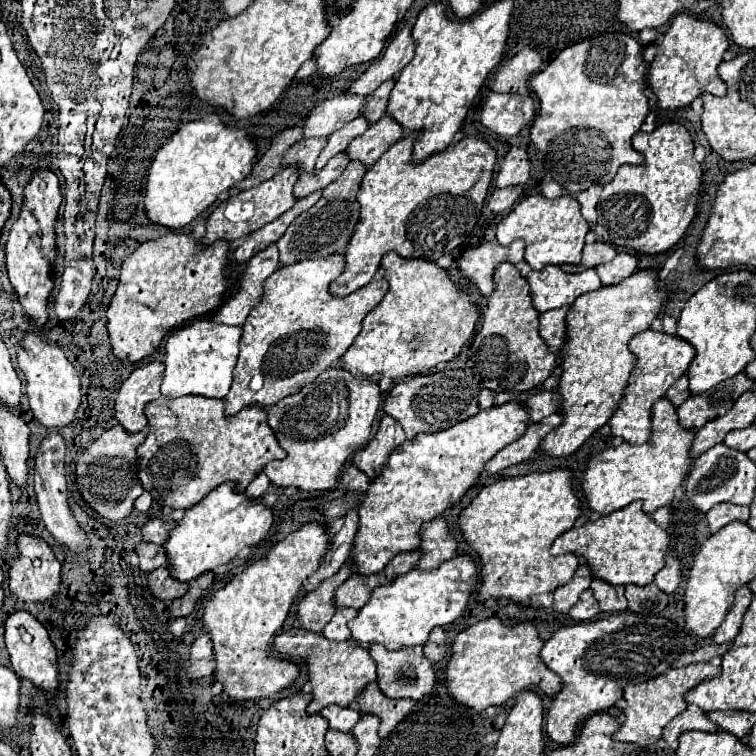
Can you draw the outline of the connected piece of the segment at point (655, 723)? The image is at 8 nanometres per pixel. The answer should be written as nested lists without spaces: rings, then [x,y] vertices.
[[[692,663],[692,665],[680,667],[680,669],[668,669],[666,673],[658,675],[658,677],[652,677],[650,681],[646,681],[642,685],[626,685],[626,689],[624,689],[626,707],[622,709],[624,721],[622,721],[620,729],[614,733],[614,741],[636,743],[636,745],[642,745],[642,747],[656,743],[662,737],[664,725],[686,709],[684,695],[692,687],[702,683],[704,679],[714,677],[718,673],[720,673],[720,667],[716,667],[712,663]]]

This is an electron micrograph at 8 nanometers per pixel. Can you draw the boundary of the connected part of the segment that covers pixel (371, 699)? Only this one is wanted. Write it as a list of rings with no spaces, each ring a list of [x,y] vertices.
[[[370,683],[366,685],[366,689],[350,703],[350,709],[358,711],[358,713],[368,713],[368,715],[376,715],[380,719],[380,727],[378,727],[378,735],[380,739],[384,739],[412,709],[414,701],[410,699],[388,699],[382,695],[382,691],[378,689],[378,683]]]

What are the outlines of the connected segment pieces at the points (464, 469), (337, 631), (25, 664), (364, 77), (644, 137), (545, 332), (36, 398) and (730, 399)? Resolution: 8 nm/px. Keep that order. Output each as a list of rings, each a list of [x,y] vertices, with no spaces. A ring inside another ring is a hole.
[[[512,401],[500,407],[480,411],[478,415],[446,431],[418,433],[418,437],[414,437],[412,441],[404,441],[402,445],[398,445],[398,449],[394,449],[394,453],[390,455],[390,461],[386,461],[386,469],[382,469],[382,473],[376,479],[372,479],[372,485],[366,489],[364,501],[358,507],[358,517],[360,517],[358,533],[354,537],[354,545],[350,551],[354,573],[358,575],[380,573],[394,555],[418,549],[418,543],[420,543],[418,533],[422,523],[438,517],[442,511],[450,507],[450,503],[456,503],[474,485],[484,465],[500,449],[504,449],[504,445],[510,445],[512,441],[524,435],[524,431],[528,429],[526,419],[528,419],[528,413],[522,409],[522,405],[518,401]]]
[[[350,607],[338,609],[338,611],[334,613],[334,617],[330,619],[330,623],[322,629],[322,635],[324,635],[326,639],[330,639],[330,641],[346,641],[346,639],[350,639],[348,621],[354,619],[356,613],[358,613],[358,611],[356,611],[356,609],[350,609]]]
[[[16,611],[12,615],[8,615],[8,619],[4,621],[4,641],[6,641],[6,649],[10,653],[10,661],[12,661],[12,669],[24,677],[30,679],[36,687],[40,687],[44,691],[44,695],[48,699],[54,699],[56,691],[58,691],[58,667],[56,667],[56,649],[44,629],[42,623],[38,623],[28,611]]]
[[[404,27],[386,47],[384,57],[378,57],[370,63],[370,67],[348,87],[350,95],[370,95],[376,87],[380,87],[386,79],[396,77],[408,61],[414,57],[414,41],[410,41],[410,29]]]
[[[664,123],[652,133],[638,131],[632,137],[632,147],[644,155],[644,163],[640,167],[620,167],[612,183],[604,185],[598,203],[598,225],[608,229],[610,241],[618,249],[634,249],[646,255],[664,253],[682,239],[694,219],[702,169],[692,157],[690,133],[680,123]]]
[[[552,309],[540,315],[540,337],[554,351],[560,351],[566,341],[566,313],[568,309]]]
[[[42,331],[24,333],[18,349],[18,367],[26,379],[26,395],[34,417],[48,429],[60,429],[74,421],[80,407],[80,379],[74,365],[58,345],[52,345]]]
[[[738,373],[732,379],[726,379],[718,383],[714,389],[708,389],[702,395],[688,397],[678,409],[678,421],[684,429],[700,429],[704,423],[724,415],[736,399],[746,393],[754,385],[752,379],[748,379],[744,373]]]

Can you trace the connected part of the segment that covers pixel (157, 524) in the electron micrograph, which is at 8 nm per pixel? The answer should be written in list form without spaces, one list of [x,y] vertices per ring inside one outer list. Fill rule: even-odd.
[[[150,519],[144,527],[142,527],[142,539],[148,543],[156,543],[156,545],[164,545],[168,539],[168,531],[164,527],[162,519]]]

